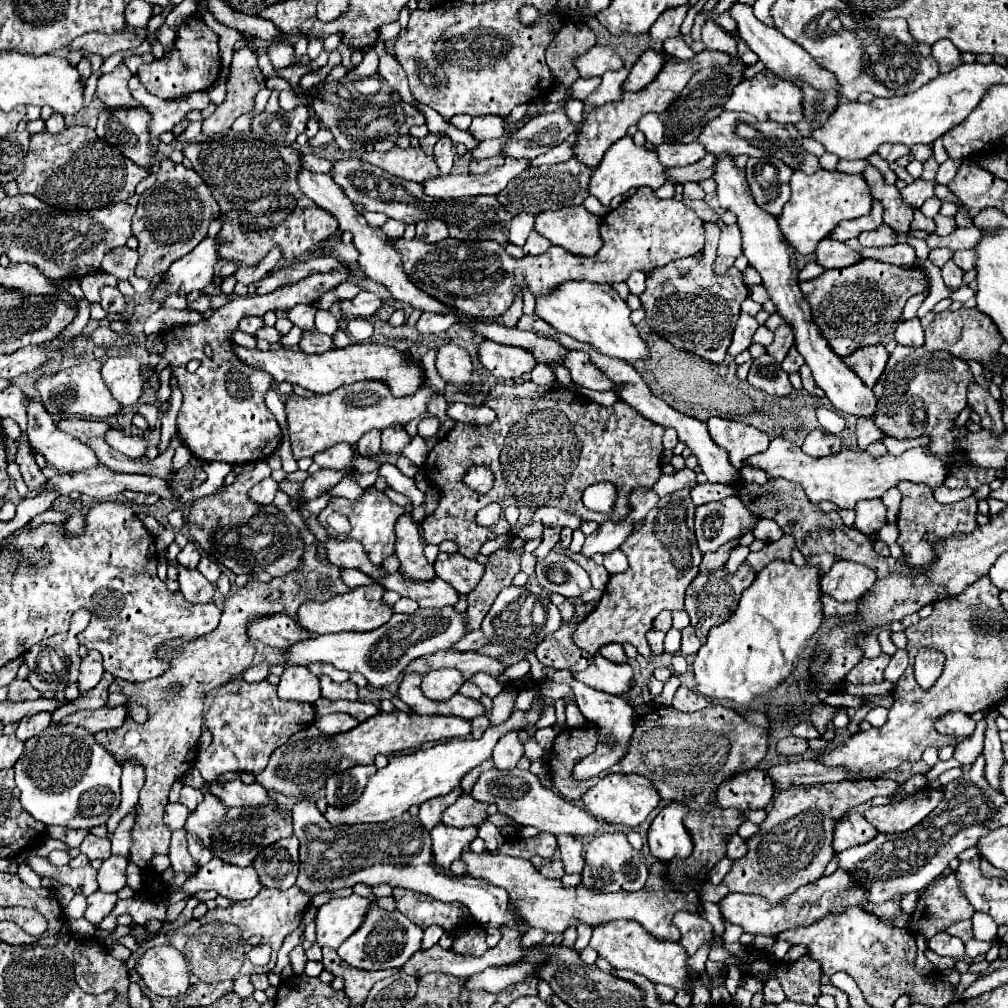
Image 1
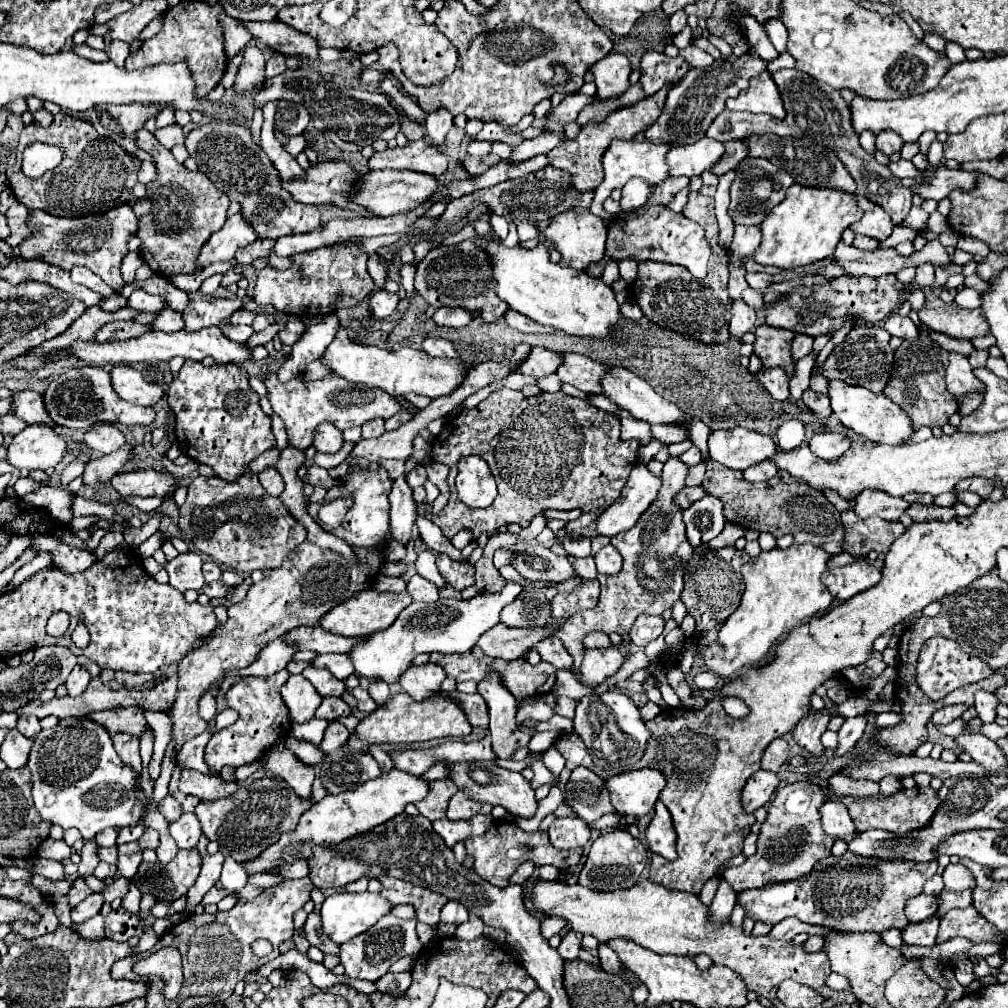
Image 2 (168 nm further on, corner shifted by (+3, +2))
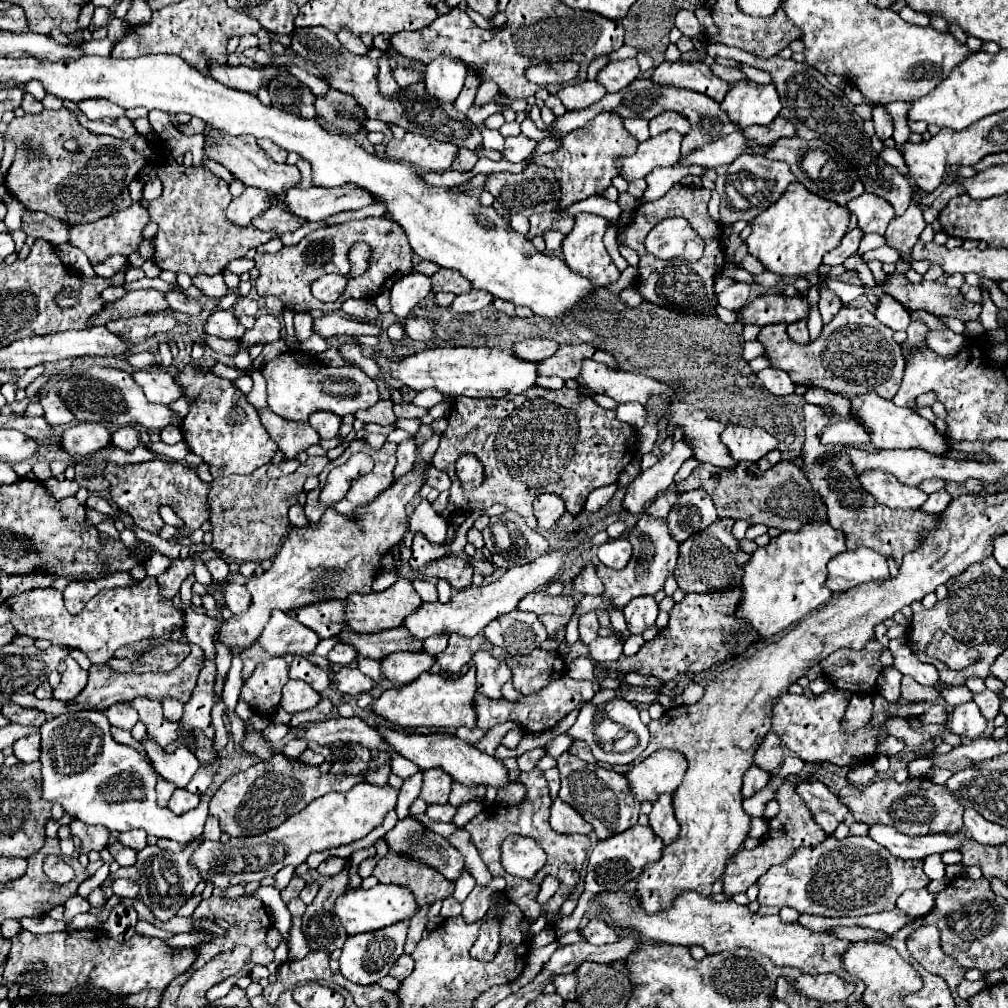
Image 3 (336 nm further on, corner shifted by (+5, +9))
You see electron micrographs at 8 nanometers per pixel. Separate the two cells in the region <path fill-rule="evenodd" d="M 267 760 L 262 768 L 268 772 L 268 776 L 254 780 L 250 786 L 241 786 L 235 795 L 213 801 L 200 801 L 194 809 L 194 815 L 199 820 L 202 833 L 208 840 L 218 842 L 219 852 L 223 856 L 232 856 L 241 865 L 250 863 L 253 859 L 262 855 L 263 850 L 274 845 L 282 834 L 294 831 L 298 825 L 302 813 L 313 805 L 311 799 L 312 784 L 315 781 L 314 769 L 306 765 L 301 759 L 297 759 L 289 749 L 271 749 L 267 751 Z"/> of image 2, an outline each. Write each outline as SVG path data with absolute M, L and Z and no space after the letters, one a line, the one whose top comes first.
M289 749L267 751L267 760L262 768L268 775L276 776L286 782L302 800L311 799L312 784L315 781L314 769L297 759Z
M276 776L254 780L250 786L241 786L235 795L213 801L200 801L194 809L202 833L208 840L218 842L223 856L232 856L241 865L262 855L263 850L274 845L282 834L294 831L302 813L309 810L313 800L302 800L286 782Z

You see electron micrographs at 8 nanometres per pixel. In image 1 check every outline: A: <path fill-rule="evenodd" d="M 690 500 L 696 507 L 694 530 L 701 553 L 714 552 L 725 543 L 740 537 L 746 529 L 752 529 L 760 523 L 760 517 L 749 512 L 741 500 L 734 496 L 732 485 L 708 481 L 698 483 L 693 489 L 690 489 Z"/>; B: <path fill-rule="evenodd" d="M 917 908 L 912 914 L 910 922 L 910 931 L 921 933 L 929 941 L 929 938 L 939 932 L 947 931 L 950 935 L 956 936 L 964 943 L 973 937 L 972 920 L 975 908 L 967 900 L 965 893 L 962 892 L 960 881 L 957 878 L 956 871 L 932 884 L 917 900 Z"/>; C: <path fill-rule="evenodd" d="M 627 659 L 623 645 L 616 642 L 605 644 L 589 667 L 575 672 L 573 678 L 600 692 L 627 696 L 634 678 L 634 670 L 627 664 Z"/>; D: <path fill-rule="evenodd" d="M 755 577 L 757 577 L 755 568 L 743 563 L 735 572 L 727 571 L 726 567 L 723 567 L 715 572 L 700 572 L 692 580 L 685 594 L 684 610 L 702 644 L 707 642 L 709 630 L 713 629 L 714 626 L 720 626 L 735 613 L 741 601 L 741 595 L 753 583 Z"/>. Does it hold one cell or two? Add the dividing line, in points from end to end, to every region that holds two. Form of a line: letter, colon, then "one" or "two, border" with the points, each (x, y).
A: two, border (733, 496), (728, 495), (722, 499), (708, 501), (696, 507)
B: two, border (970, 919), (957, 920), (946, 930)
C: two, border (598, 653), (617, 663), (626, 663)
D: one

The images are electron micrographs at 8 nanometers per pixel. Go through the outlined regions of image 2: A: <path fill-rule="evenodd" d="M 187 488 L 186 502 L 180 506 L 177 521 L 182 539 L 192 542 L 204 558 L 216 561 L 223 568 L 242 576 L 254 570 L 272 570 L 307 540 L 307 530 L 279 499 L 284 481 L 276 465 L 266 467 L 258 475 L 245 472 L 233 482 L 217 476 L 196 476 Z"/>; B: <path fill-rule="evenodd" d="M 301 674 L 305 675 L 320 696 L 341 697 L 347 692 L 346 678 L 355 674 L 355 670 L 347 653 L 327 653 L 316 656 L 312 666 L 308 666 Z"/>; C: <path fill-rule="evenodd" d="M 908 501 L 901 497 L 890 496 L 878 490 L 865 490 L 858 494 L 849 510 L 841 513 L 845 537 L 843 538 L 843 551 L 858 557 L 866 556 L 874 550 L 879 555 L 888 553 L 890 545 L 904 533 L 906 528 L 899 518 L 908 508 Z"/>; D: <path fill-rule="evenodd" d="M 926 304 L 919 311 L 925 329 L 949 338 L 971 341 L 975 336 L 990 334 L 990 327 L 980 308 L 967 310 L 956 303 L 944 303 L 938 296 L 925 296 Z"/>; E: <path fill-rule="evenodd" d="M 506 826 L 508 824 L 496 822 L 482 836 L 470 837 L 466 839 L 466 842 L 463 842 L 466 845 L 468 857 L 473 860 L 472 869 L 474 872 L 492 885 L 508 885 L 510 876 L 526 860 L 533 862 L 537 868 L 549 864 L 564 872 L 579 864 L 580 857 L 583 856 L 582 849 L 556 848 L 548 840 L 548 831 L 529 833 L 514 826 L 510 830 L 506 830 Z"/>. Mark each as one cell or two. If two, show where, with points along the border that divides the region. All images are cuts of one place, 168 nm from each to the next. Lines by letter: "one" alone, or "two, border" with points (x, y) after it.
A: two, border (257, 475), (261, 487), (271, 496), (278, 497)
B: two, border (312, 666), (325, 668), (344, 681)
C: two, border (852, 506), (853, 511), (861, 518), (876, 516), (897, 521)
D: one
E: one

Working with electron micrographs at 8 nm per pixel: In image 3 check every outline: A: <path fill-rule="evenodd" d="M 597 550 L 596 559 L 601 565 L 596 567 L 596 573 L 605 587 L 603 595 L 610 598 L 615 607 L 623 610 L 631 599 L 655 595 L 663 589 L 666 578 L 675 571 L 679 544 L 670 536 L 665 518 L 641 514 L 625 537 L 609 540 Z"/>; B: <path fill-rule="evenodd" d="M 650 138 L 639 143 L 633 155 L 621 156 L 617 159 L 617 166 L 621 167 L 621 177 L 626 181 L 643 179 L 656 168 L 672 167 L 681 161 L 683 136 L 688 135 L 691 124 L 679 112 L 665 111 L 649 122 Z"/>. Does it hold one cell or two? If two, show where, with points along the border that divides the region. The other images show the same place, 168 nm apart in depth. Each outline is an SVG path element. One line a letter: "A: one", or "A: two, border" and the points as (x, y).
A: two, border (626, 536), (632, 548), (627, 564), (620, 569), (601, 565)
B: two, border (682, 136), (678, 131), (671, 129), (659, 132), (651, 137)

